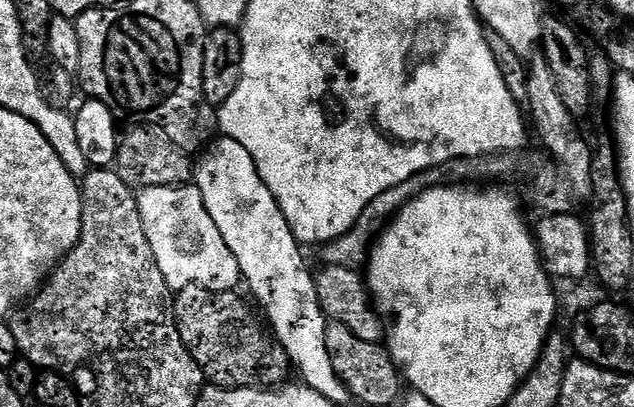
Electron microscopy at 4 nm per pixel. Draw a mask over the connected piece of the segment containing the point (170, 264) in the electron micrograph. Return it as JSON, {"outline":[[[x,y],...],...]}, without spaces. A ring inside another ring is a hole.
{"outline":[[[195,184],[141,189],[136,193],[136,202],[146,239],[150,239],[150,251],[154,251],[169,289],[179,291],[188,285],[216,287],[223,277],[225,290],[235,290],[236,284],[241,284],[238,259],[230,255],[222,235],[218,235],[218,227],[214,227],[214,219],[210,219]]]}

